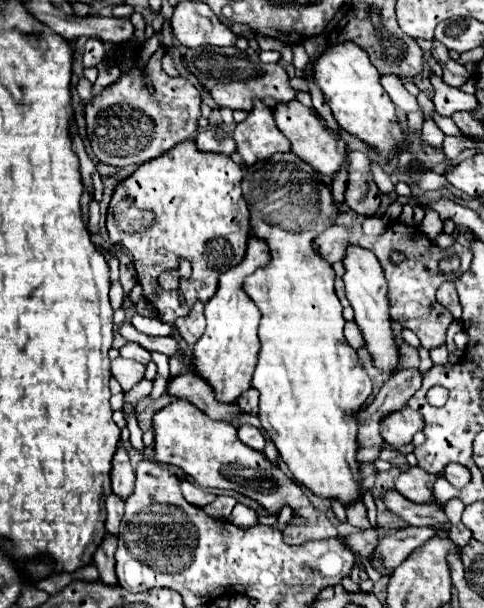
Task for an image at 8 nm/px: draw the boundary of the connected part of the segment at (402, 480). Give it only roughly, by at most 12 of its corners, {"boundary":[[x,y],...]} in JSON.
{"boundary":[[409,468],[395,480],[395,490],[407,500],[433,500],[435,476]]}

